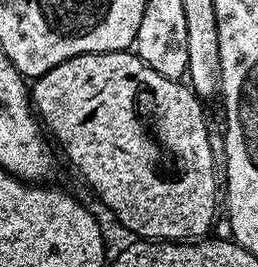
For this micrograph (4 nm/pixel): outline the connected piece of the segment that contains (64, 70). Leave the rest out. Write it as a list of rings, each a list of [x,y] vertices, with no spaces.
[[[133,50],[88,52],[75,58],[67,58],[67,62],[59,62],[59,66],[47,70],[47,74],[36,77],[31,84],[31,103],[38,121],[55,141],[60,155],[61,152],[65,155],[66,162],[81,175],[82,182],[101,199],[102,206],[110,208],[114,218],[127,231],[134,232],[134,237],[158,242],[192,242],[210,235],[209,227],[217,216],[217,204],[219,208],[219,168],[218,165],[217,168],[213,165],[213,144],[209,141],[209,124],[205,121],[204,110],[201,109],[202,97],[196,96],[188,83],[163,78],[163,74],[155,74],[155,70],[142,62]]]

